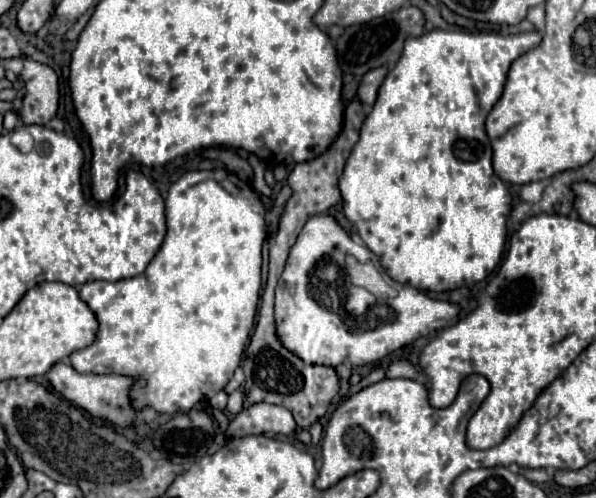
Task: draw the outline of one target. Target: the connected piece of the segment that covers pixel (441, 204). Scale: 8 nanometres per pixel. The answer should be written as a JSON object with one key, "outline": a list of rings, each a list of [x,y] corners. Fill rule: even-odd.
{"outline":[[[461,28],[431,30],[431,32],[421,34],[419,38],[407,38],[405,40],[403,54],[397,60],[395,68],[387,74],[385,82],[381,84],[381,90],[377,94],[377,102],[373,104],[373,110],[369,112],[369,116],[365,118],[365,122],[359,130],[359,140],[351,150],[349,162],[345,162],[345,170],[343,170],[341,182],[339,182],[345,218],[357,228],[357,234],[361,236],[365,246],[373,254],[379,256],[381,266],[385,268],[385,272],[393,280],[397,280],[401,284],[409,284],[417,290],[445,292],[445,290],[453,290],[453,288],[459,288],[459,286],[471,286],[471,284],[483,282],[489,276],[489,272],[493,272],[499,266],[503,250],[505,250],[505,240],[507,240],[505,222],[507,222],[507,216],[511,212],[511,196],[509,196],[505,184],[501,182],[501,178],[495,178],[495,172],[493,172],[493,166],[491,166],[491,144],[489,144],[489,138],[485,134],[485,118],[503,92],[505,76],[507,76],[511,62],[515,58],[519,58],[521,54],[537,48],[539,42],[541,42],[541,34],[537,30],[525,32],[525,34],[503,36],[495,32],[471,32]]]}

